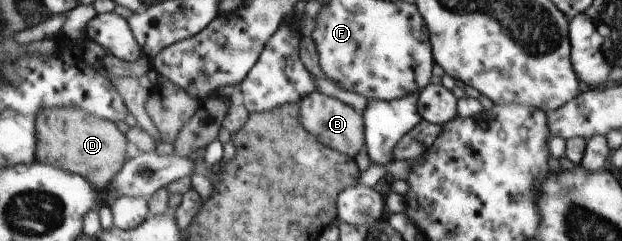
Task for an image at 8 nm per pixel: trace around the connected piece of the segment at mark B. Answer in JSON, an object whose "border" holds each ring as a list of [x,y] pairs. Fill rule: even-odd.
{"border":[[[318,90],[304,97],[300,102],[300,106],[301,123],[328,146],[350,155],[353,159],[360,154],[360,150],[366,149],[364,116],[358,114],[360,110]]]}

